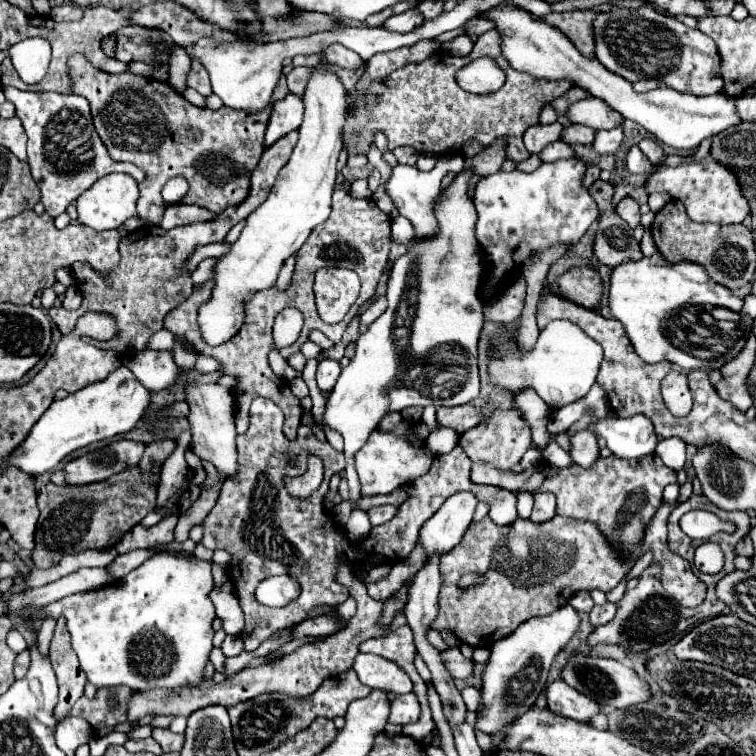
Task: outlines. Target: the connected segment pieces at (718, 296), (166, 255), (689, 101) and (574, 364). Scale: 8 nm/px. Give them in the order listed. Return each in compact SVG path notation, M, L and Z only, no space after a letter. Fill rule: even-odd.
M659 252L652 257L642 257L640 261L620 263L610 271L608 307L612 317L622 323L624 333L640 359L646 363L660 363L666 359L688 371L720 369L724 363L738 355L752 329L752 319L742 313L742 299L736 297L730 289L714 283L704 267L688 261L669 263ZM714 307L726 307L740 313L740 321L716 321L710 313Z
M288 133L282 139L278 139L274 145L266 147L258 167L252 171L250 191L248 191L248 199L244 199L244 203L240 203L236 207L228 207L228 211L222 211L220 215L216 215L214 219L204 221L204 223L192 223L192 225L170 229L170 231L150 225L150 227L138 229L132 235L126 235L124 239L120 239L120 265L108 277L100 277L88 263L74 263L72 275L74 275L76 287L82 295L82 305L76 311L66 311L64 307L58 307L58 309L52 307L48 311L48 315L56 323L58 331L66 335L74 329L76 319L80 315L84 315L88 311L104 311L116 319L120 335L112 341L98 343L98 347L110 349L110 351L114 349L118 355L132 355L134 351L144 351L148 347L150 337L164 327L164 317L174 307L178 307L186 297L190 297L192 277L190 277L186 265L188 265L188 259L192 257L192 253L196 251L196 247L224 241L228 231L238 221L248 217L256 207L260 207L266 201L278 171L288 163L288 159L292 155L292 149L298 141L296 137L298 137L296 133Z
M504 1L478 15L486 15L486 19L496 25L496 31L500 33L502 39L502 57L510 63L512 69L532 75L534 79L548 79L548 81L568 79L574 85L590 91L594 97L604 99L626 119L640 123L648 133L654 135L654 139L658 139L668 147L674 147L678 151L694 151L704 139L724 131L730 125L740 123L736 115L734 99L722 93L696 97L696 95L672 91L670 87L658 87L646 93L634 93L632 83L604 69L604 65L598 63L596 57L580 55L576 45L564 33L560 33L560 29L552 27L544 19L532 15L530 11L514 3Z
M552 321L544 331L540 331L536 347L526 355L518 353L518 345L512 343L508 335L496 337L492 347L494 361L488 365L492 385L504 387L512 393L522 387L532 387L546 403L552 403L554 407L568 405L585 396L594 385L602 363L602 347L580 327L568 321Z

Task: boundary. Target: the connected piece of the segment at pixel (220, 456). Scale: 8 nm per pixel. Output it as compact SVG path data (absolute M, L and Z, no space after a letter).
M188 385L186 403L190 405L190 431L192 443L190 449L204 461L210 461L226 477L236 475L238 471L238 451L236 451L236 425L234 425L234 393L222 385Z

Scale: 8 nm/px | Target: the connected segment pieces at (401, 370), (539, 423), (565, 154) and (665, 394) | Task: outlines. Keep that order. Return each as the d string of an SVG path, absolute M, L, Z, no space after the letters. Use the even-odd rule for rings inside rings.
M462 169L462 171L454 177L454 181L452 181L446 189L440 191L440 195L438 195L438 199L436 199L436 203L434 203L434 215L436 215L436 221L438 221L438 233L432 235L432 237L416 239L416 241L412 243L412 247L410 247L400 259L394 261L394 267L392 267L390 279L388 279L388 287L386 287L388 307L386 307L386 311L368 327L368 331L366 331L364 335L358 337L358 341L356 341L356 355L354 355L354 359L342 369L340 379L336 381L336 385L334 385L334 389L332 389L332 395L330 395L328 403L326 403L324 423L330 425L332 429L336 429L336 431L344 437L344 455L346 455L346 468L344 473L348 481L350 494L350 499L348 499L348 501L350 501L350 505L352 505L352 511L358 511L358 509L356 509L356 503L358 503L358 499L360 499L360 481L354 466L354 455L356 455L356 451L366 443L368 435L378 427L378 421L380 421L386 413L390 413L390 411L402 411L404 407L412 407L412 405L418 405L418 407L426 407L426 405L434 405L434 407L458 407L458 405L470 403L470 401L476 399L478 393L480 393L480 377L478 377L478 339L480 339L482 325L484 325L484 315L482 315L482 305L484 305L484 303L482 303L480 297L478 297L478 287L480 287L478 275L482 275L482 247L480 247L480 243L478 243L478 239L476 239L476 219L478 219L478 215L476 215L476 209L474 209L474 203L472 203L470 195L468 195L468 187L470 187L470 179L472 179L472 177L474 177L474 169ZM412 269L416 269L416 273L418 273L418 287L416 287L416 291L412 293L412 299L410 299L410 301L412 301L412 307L408 307L406 303L402 303L402 295L404 295L404 291L406 291L406 287L408 287L408 273L410 273Z
M530 391L516 393L514 405L516 405L516 409L522 411L524 421L530 425L534 443L538 447L544 447L548 443L548 429L546 429L546 425L550 421L548 405L536 393L530 393Z
M556 141L556 143L550 143L548 147L544 147L542 153L540 153L540 157L542 157L542 161L570 159L570 157L574 157L574 151L572 151L572 147L570 147L568 143L564 143L564 141Z
M672 367L672 371L662 381L662 399L666 407L676 417L684 417L690 411L690 391L686 373L680 367Z

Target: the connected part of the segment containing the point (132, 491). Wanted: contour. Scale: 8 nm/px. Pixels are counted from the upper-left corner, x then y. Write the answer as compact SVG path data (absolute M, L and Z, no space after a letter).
M138 467L122 471L108 481L80 487L58 487L54 483L48 483L44 491L38 491L40 519L34 535L34 565L54 567L68 553L78 553L84 549L106 549L116 545L132 527L136 527L150 513L150 509L156 507L154 483L156 479L144 475Z

